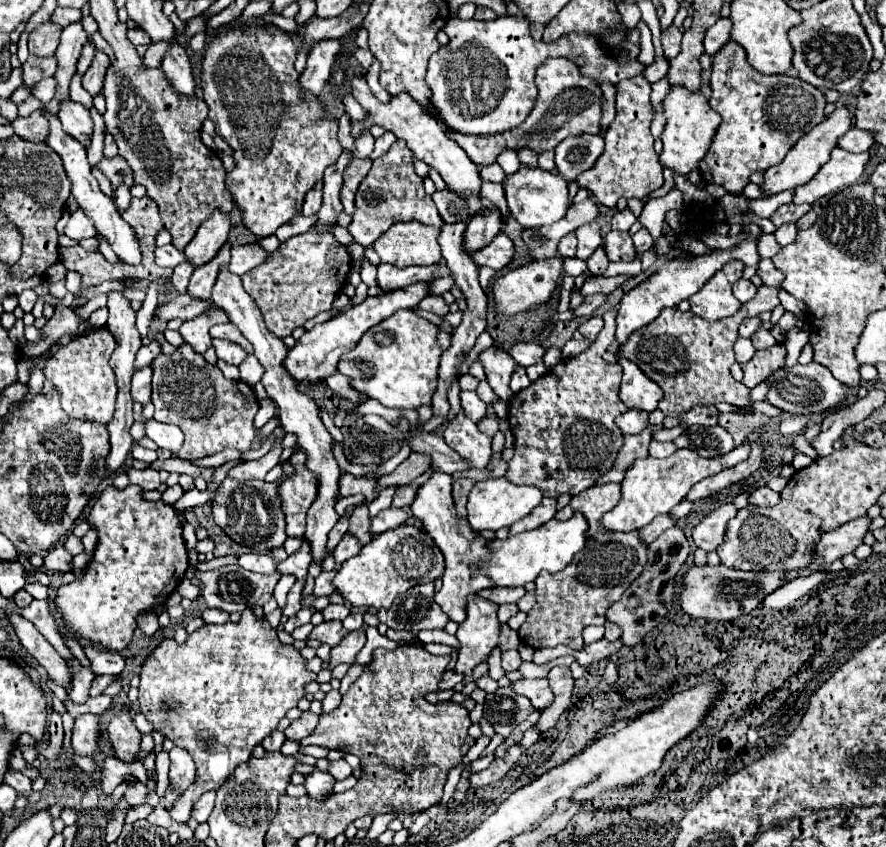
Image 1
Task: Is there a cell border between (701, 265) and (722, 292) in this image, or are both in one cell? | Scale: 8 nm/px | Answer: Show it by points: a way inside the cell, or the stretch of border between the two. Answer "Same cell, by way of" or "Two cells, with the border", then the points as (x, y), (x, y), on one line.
Two cells, with the border (688, 300), (690, 296), (698, 292), (728, 262), (739, 260), (744, 262), (745, 266)

